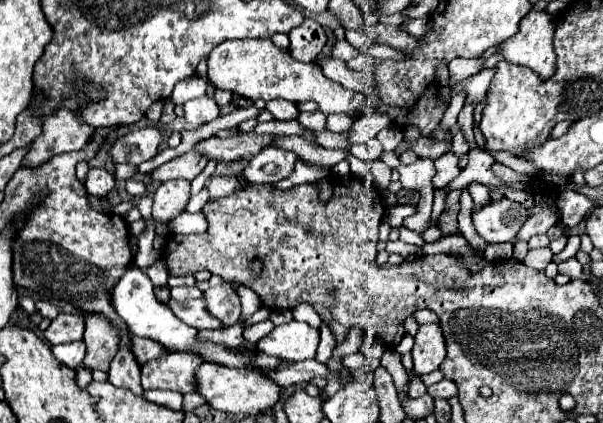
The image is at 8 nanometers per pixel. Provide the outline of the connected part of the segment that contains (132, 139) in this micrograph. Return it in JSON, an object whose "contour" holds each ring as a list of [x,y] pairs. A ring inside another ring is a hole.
{"contour":[[[146,125],[140,129],[132,129],[126,135],[118,137],[110,145],[108,153],[110,153],[114,163],[140,165],[158,153],[160,141],[162,141],[162,135],[160,135],[158,127]]]}

